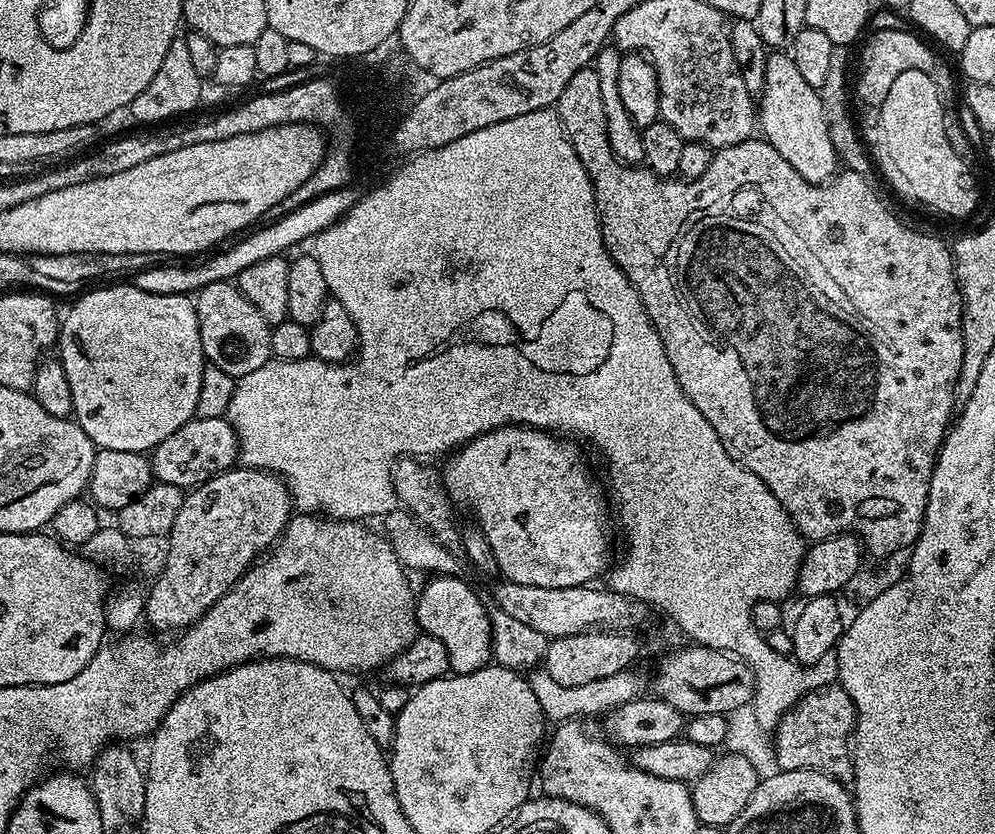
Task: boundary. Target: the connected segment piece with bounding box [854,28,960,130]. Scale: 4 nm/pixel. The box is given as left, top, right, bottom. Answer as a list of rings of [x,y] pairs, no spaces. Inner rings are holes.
[[[884,28],[863,41],[865,44],[860,52],[860,73],[854,76],[855,99],[857,96],[862,103],[869,104],[872,110],[879,109],[880,104],[886,102],[886,94],[890,94],[890,85],[894,83],[894,78],[898,78],[898,74],[906,74],[906,70],[922,70],[922,74],[926,74],[938,86],[940,100],[944,104],[945,126],[949,130],[956,130],[960,124],[959,118],[956,117],[958,88],[956,92],[955,86],[952,85],[952,72],[927,48],[929,45],[915,31],[912,32],[903,32],[900,28]]]

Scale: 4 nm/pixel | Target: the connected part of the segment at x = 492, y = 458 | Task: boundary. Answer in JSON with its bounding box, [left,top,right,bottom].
[442,424,608,588]

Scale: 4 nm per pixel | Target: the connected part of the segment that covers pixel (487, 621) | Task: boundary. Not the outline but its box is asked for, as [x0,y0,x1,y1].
[415,575,492,675]

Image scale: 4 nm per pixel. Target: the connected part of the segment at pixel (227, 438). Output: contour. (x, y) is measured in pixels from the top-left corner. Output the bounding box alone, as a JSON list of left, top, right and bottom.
[152,417,240,490]

